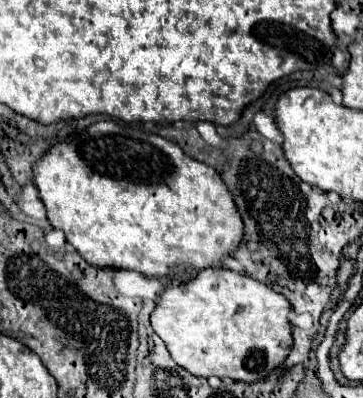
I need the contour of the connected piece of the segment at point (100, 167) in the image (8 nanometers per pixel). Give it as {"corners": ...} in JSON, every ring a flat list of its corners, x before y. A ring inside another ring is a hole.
{"corners":[[99,121,89,125,85,131,71,135,67,139,63,139,61,143,55,143,49,151,45,151,45,155,33,165,33,183,39,191,39,197,47,209,47,219,51,223,53,229,61,229,67,237,67,241,77,249,77,253,91,265,97,267,107,267,107,269,133,269,139,271,143,275,155,275,155,277,165,277,165,275,177,275,183,277,181,281,193,277,197,271,205,269,205,267,219,267,221,265,221,257,223,255,231,255,231,251,235,251,235,247,241,243,243,239,243,221,241,215,237,213,237,207,233,205,233,199,223,183,223,179,219,177,219,173,201,163,195,161,191,157,187,157,179,145,175,145,173,141,167,141,159,135,153,133,145,133,141,129,133,129,129,125,121,125,115,121]]}

